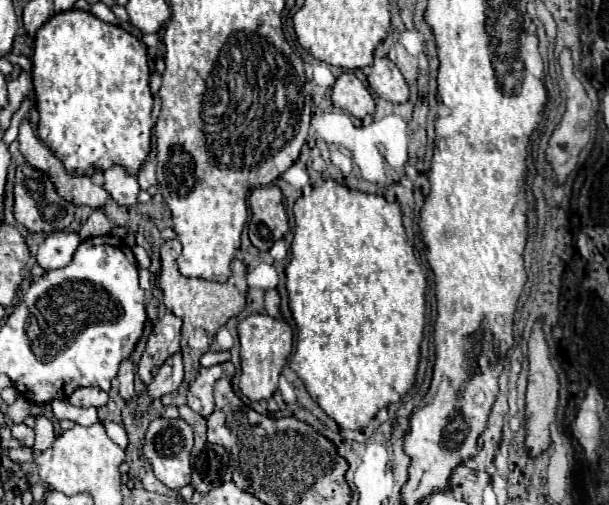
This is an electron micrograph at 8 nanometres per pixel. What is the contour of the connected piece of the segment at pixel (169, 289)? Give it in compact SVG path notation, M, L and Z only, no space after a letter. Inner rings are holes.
M166 240L162 246L160 246L160 260L162 260L162 266L160 266L160 278L158 278L158 286L162 290L162 296L164 296L164 306L180 316L184 320L184 326L182 326L182 356L184 356L184 382L180 384L180 388L168 396L162 398L162 404L168 406L168 404L174 404L174 406L184 406L186 404L186 392L188 392L188 384L196 378L198 374L198 368L200 368L200 362L198 358L208 350L208 344L212 342L214 338L214 332L218 332L220 326L224 326L228 322L228 318L236 316L242 312L244 304L246 304L246 292L248 292L248 286L246 286L246 266L240 262L240 260L234 260L230 270L230 278L224 282L224 284L218 284L218 282L206 282L202 278L186 278L178 272L178 266L176 266L176 258L180 256L180 242L178 240ZM198 330L204 330L206 334L206 348L192 348L192 336L196 336Z

